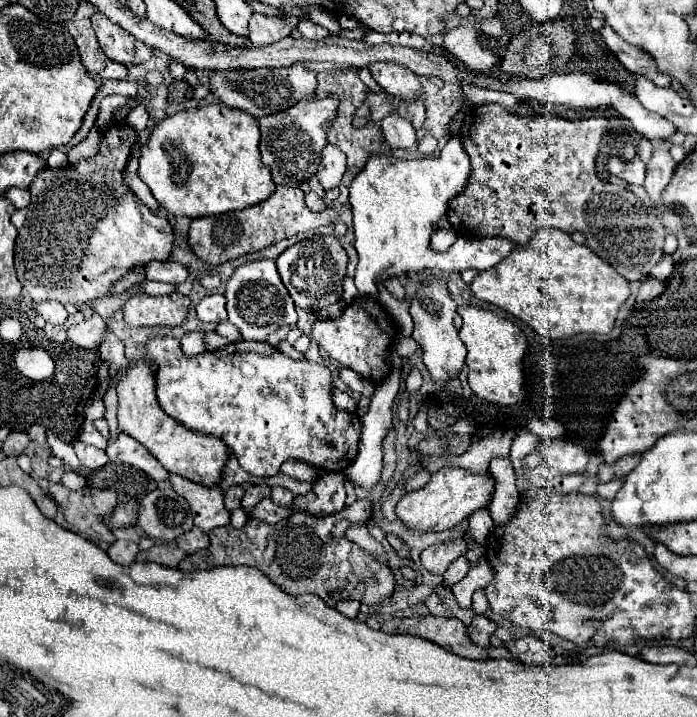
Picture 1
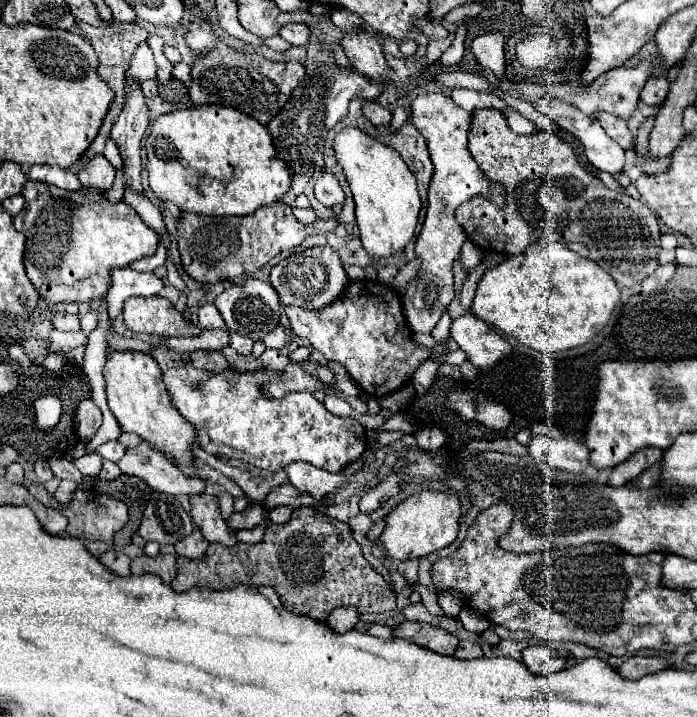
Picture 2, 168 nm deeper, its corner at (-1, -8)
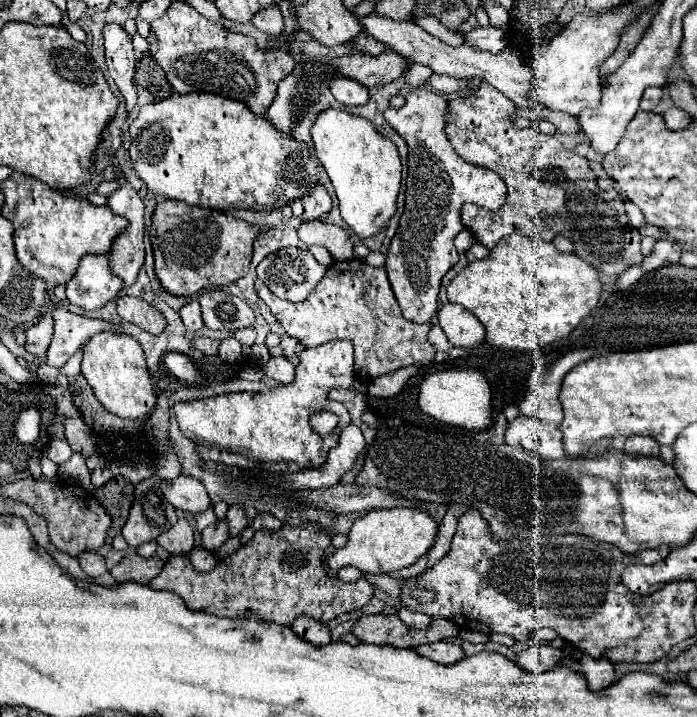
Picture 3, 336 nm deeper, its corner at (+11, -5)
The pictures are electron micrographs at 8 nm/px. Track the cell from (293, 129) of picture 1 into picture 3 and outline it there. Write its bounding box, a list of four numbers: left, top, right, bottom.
[266,53,408,137]

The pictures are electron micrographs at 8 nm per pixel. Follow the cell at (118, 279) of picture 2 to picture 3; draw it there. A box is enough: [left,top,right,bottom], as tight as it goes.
[66,255,124,311]

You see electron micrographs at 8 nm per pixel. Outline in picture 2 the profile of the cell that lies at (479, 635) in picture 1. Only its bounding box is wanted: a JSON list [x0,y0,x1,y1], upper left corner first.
[454,640,484,660]

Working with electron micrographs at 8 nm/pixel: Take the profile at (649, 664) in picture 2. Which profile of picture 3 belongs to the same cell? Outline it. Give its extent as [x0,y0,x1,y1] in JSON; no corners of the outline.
[580,653,616,689]

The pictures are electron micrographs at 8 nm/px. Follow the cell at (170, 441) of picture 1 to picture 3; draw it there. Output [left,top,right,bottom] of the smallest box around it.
[82,333,156,419]

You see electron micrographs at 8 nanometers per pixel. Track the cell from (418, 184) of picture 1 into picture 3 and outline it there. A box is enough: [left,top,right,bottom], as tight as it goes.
[310,109,400,239]

